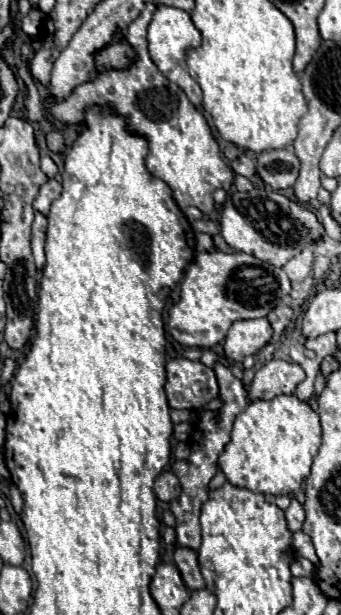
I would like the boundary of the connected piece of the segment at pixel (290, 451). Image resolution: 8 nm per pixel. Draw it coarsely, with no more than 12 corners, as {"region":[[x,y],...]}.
{"region":[[296,396],[256,400],[218,458],[228,482],[292,494],[320,448]]}

